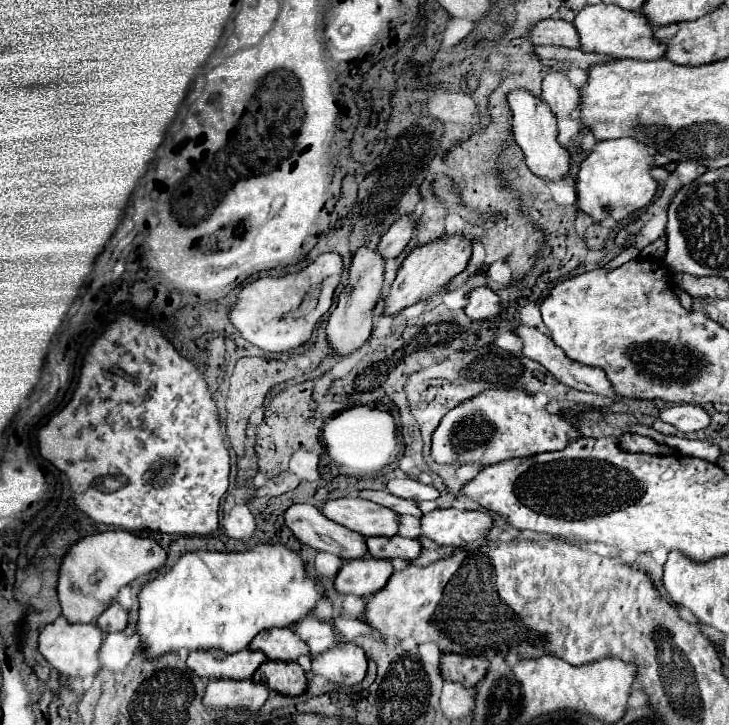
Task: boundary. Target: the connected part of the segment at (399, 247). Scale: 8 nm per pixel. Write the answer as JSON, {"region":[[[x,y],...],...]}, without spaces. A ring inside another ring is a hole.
{"region":[[[400,218],[398,222],[394,222],[394,226],[390,226],[390,230],[382,236],[382,240],[378,244],[378,254],[382,256],[382,260],[388,262],[388,260],[400,256],[400,252],[406,248],[406,244],[414,236],[414,232],[416,232],[416,228],[410,224],[410,218]]]}

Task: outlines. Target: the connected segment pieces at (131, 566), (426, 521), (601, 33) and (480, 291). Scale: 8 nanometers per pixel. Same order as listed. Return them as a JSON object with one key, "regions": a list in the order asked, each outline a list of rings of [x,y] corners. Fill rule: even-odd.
{"regions":[[[[106,530],[80,538],[70,546],[58,572],[58,600],[62,616],[70,622],[90,622],[110,606],[120,588],[138,576],[160,570],[166,562],[166,552],[150,538],[138,538],[124,530]]],[[[456,508],[432,510],[420,520],[422,536],[440,546],[462,548],[464,544],[482,540],[492,528],[492,516],[486,512],[464,512]]],[[[614,4],[584,6],[574,18],[574,28],[578,30],[582,52],[598,52],[610,58],[630,58],[630,60],[658,60],[664,56],[664,48],[662,44],[654,42],[654,30],[648,26],[646,18],[638,12],[622,10]]],[[[482,286],[482,288],[474,288],[468,292],[464,312],[474,320],[486,320],[486,318],[496,316],[500,312],[500,306],[502,302],[494,294],[494,290],[488,286]]]]}

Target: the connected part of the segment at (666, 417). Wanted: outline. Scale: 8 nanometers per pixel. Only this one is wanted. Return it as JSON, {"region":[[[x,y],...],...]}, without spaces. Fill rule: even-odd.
{"region":[[[682,404],[682,406],[670,406],[660,410],[660,420],[672,424],[678,432],[696,432],[710,424],[710,416],[704,408]]]}

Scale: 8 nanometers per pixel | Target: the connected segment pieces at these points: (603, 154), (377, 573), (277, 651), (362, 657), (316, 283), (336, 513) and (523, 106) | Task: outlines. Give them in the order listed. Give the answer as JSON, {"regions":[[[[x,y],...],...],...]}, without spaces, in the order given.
{"regions":[[[[650,128],[650,134],[644,140],[622,138],[622,140],[604,140],[598,142],[594,152],[580,164],[576,176],[576,198],[578,212],[588,216],[592,222],[604,220],[622,220],[634,210],[644,208],[656,194],[658,184],[648,172],[648,166],[654,158],[654,140],[652,134],[656,128]]],[[[346,560],[334,578],[334,588],[340,594],[354,594],[368,598],[386,584],[392,574],[390,560]]],[[[290,628],[262,630],[248,648],[262,652],[274,662],[294,662],[300,654],[308,654],[308,646]]],[[[340,644],[312,658],[312,672],[340,686],[354,686],[366,676],[366,654],[354,644]]],[[[320,254],[304,270],[286,276],[260,276],[246,284],[236,302],[232,304],[228,318],[232,326],[250,344],[268,352],[288,352],[310,340],[310,332],[318,320],[330,310],[332,294],[340,282],[342,258],[340,254]]],[[[338,498],[328,500],[322,508],[322,514],[364,538],[368,536],[394,536],[398,530],[396,514],[388,508],[362,500],[362,498]]],[[[524,88],[510,90],[506,100],[512,112],[512,132],[514,132],[516,144],[522,148],[526,156],[526,166],[546,182],[562,180],[568,174],[570,156],[556,140],[556,116],[552,114],[550,106],[544,102],[544,98],[534,96],[530,90],[524,90]]]]}

